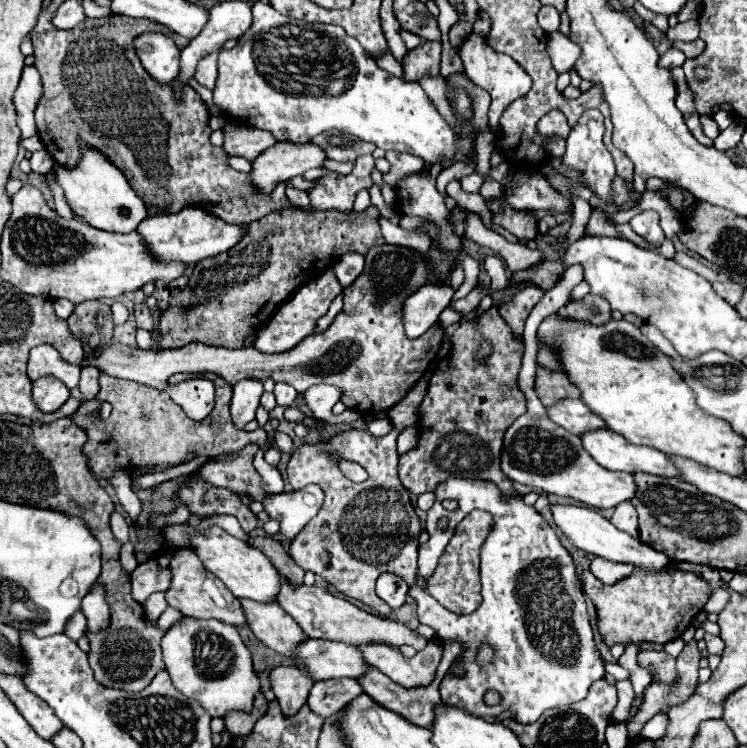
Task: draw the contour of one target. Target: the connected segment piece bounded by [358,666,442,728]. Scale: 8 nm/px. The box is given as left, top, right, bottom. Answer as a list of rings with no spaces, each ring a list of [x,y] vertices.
[[[368,666],[366,674],[360,676],[358,682],[366,694],[378,700],[378,704],[392,708],[400,716],[406,716],[406,720],[410,720],[412,724],[424,728],[430,728],[430,720],[434,720],[434,704],[442,702],[438,696],[438,678],[428,688],[402,688],[378,668]]]

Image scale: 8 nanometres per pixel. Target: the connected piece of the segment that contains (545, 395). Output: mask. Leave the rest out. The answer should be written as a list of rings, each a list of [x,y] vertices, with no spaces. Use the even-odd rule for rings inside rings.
[[[536,364],[534,392],[544,406],[554,404],[558,398],[578,398],[578,388],[574,388],[574,384],[570,384],[562,372],[552,372],[540,364]]]

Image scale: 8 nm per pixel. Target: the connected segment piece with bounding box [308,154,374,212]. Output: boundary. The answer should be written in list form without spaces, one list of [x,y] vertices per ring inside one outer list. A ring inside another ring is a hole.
[[[370,154],[360,156],[354,162],[354,170],[350,174],[338,174],[328,172],[326,176],[318,178],[314,186],[308,190],[310,202],[314,210],[350,210],[354,204],[354,198],[360,190],[370,190],[372,180],[370,172],[374,170],[374,158]]]

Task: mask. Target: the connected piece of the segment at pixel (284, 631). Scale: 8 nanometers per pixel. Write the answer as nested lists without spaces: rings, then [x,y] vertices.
[[[238,598],[242,604],[242,610],[246,614],[246,622],[254,636],[270,646],[272,650],[290,656],[294,650],[294,644],[298,640],[306,638],[302,628],[274,602],[274,604],[264,604],[248,598]]]

